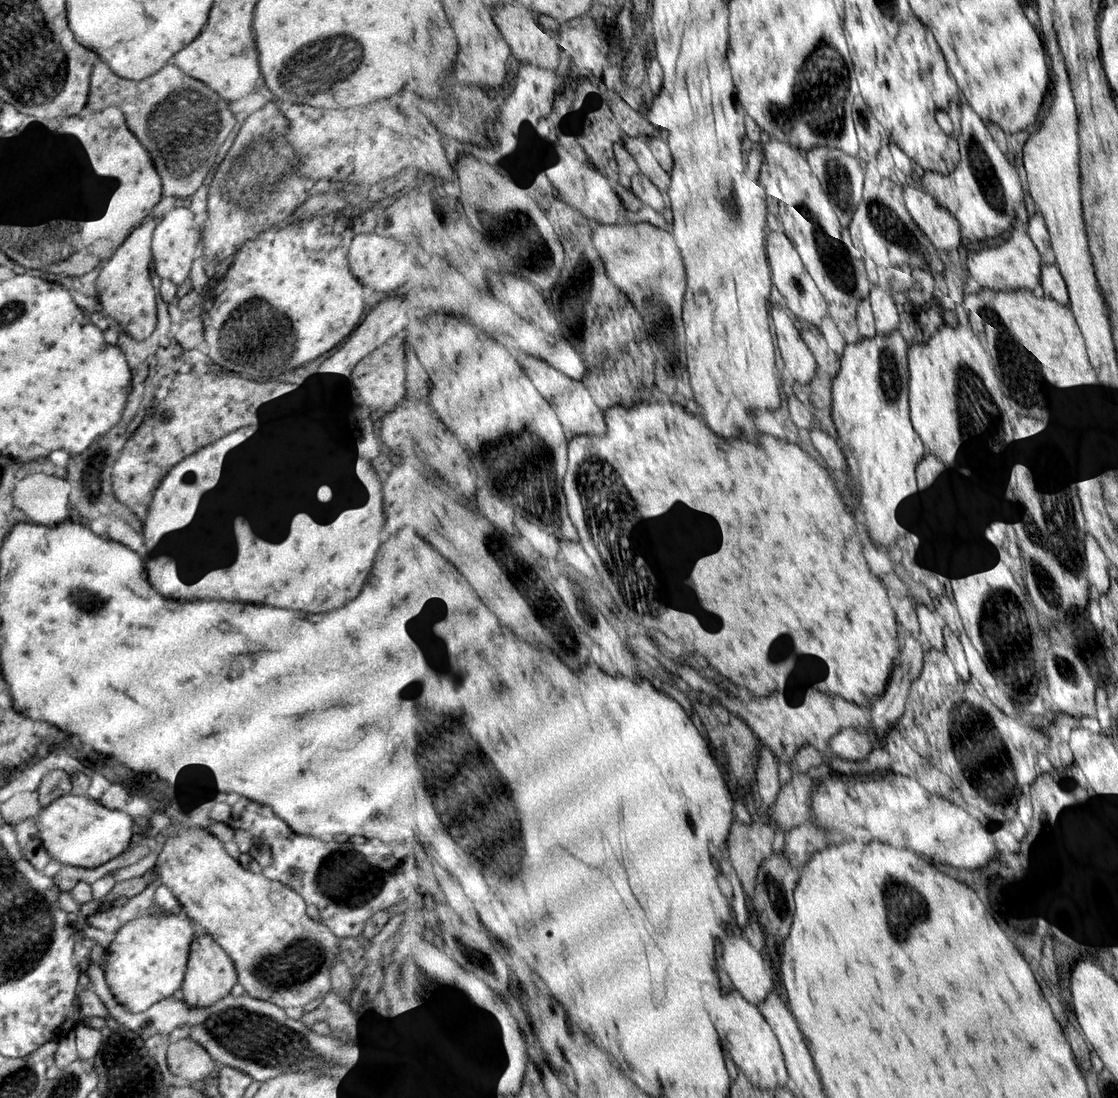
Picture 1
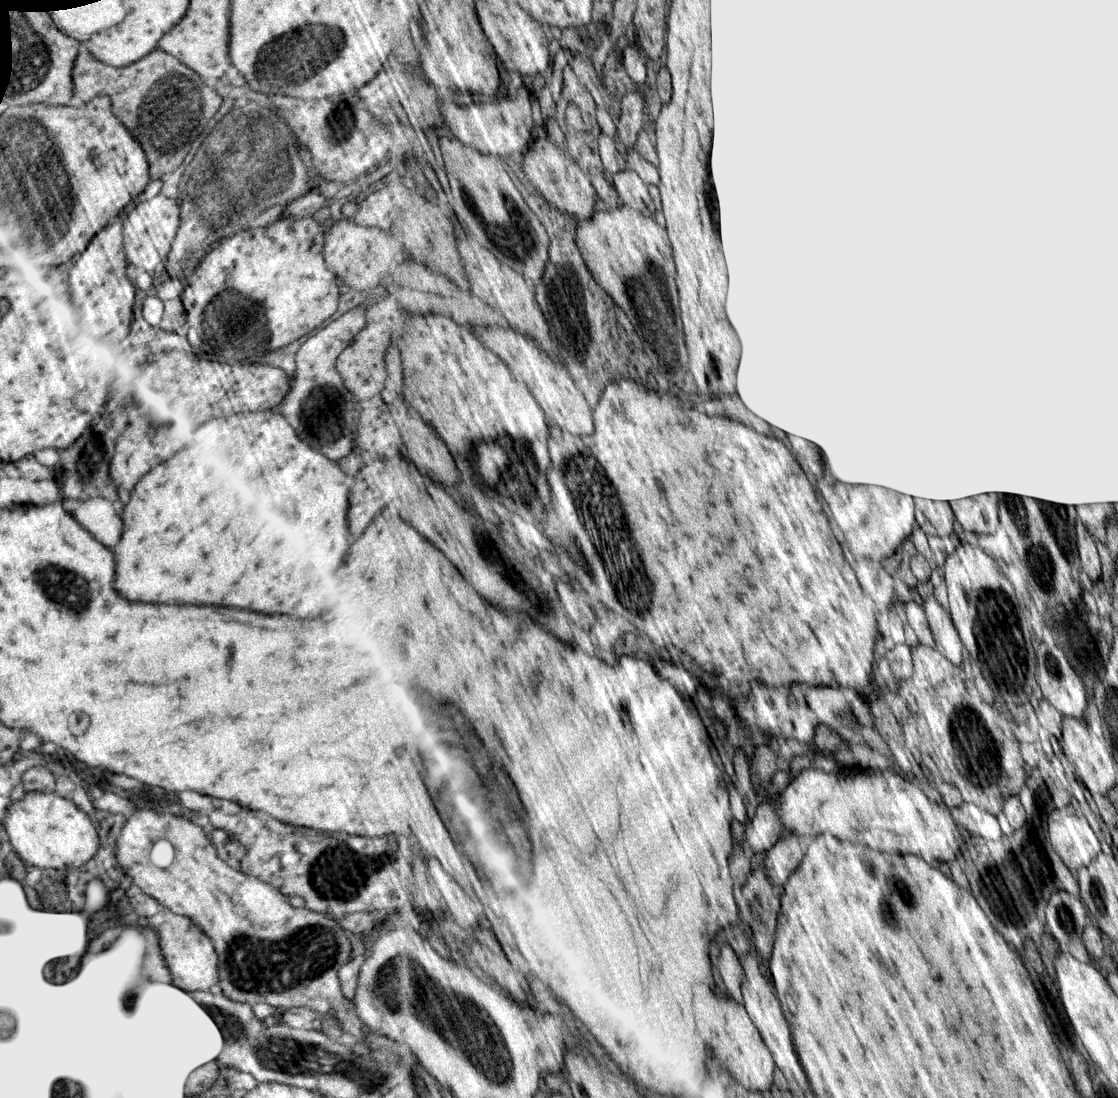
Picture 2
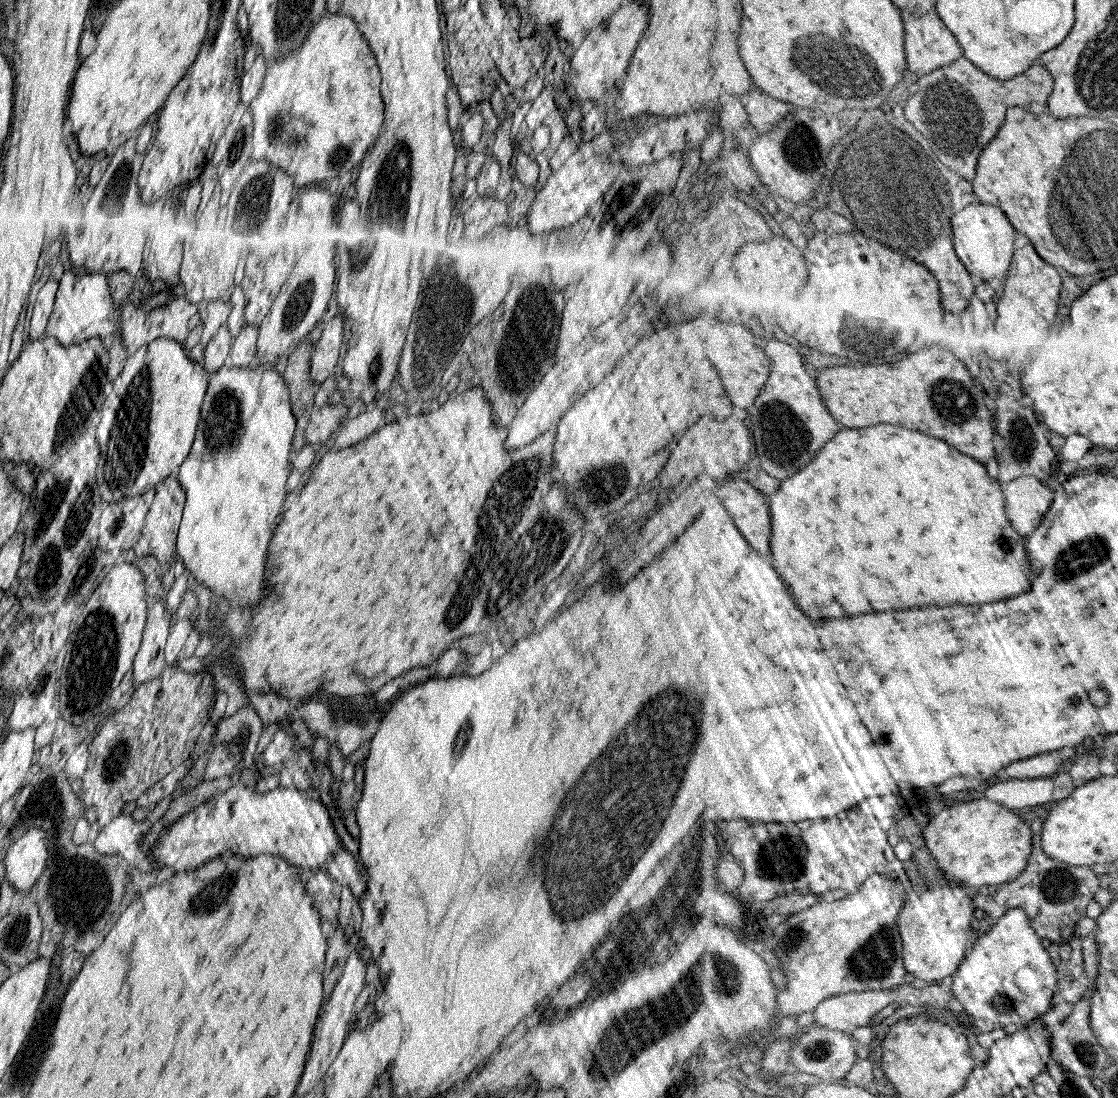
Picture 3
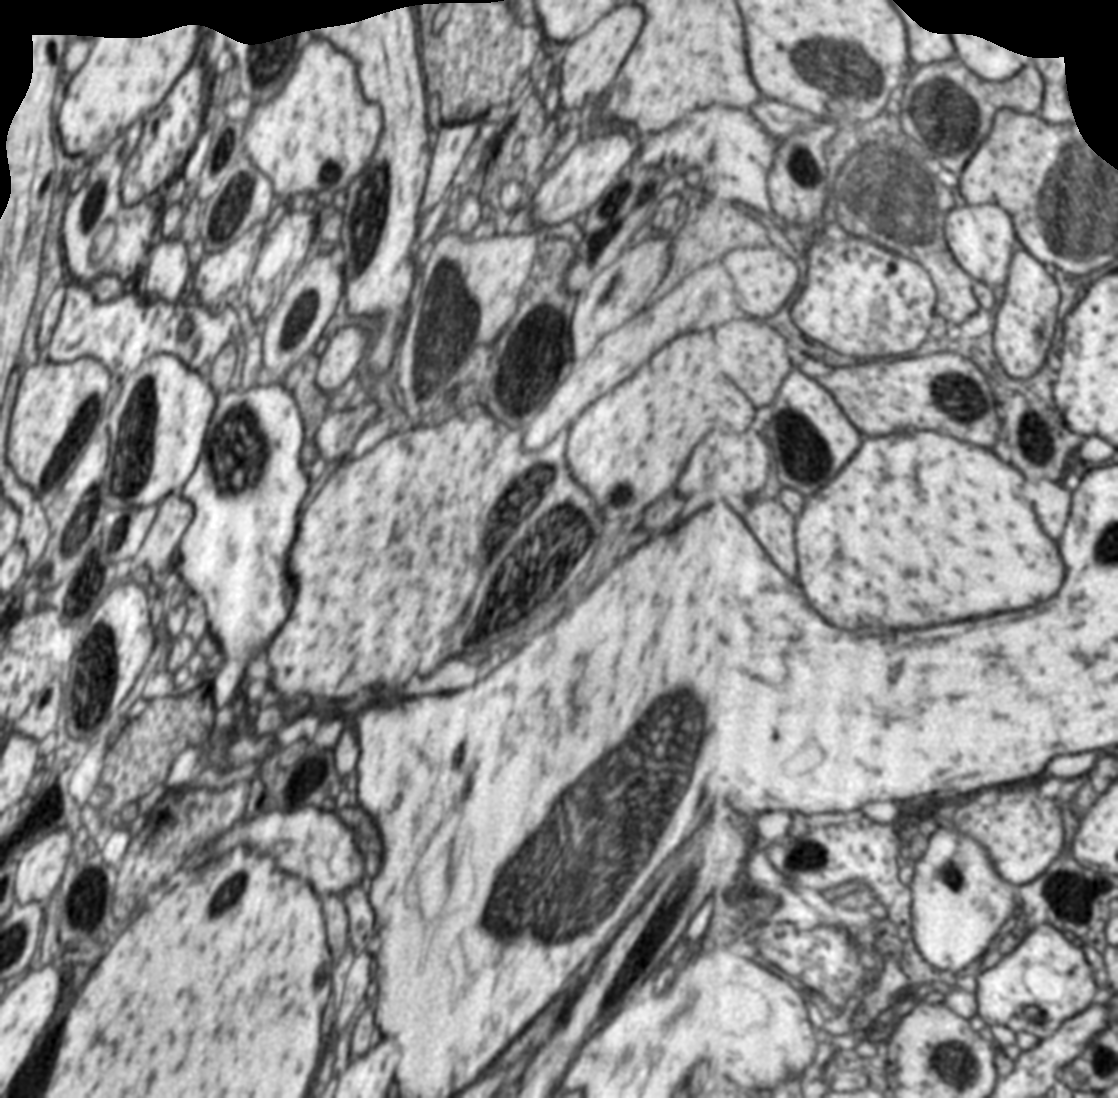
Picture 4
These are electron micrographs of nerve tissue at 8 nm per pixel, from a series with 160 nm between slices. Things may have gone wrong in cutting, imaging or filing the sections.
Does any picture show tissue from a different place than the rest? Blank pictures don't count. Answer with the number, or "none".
none

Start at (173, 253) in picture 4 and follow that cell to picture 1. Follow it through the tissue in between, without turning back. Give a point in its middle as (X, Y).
(942, 227)

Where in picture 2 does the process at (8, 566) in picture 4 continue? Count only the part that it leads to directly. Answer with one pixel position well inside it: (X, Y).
(1090, 562)

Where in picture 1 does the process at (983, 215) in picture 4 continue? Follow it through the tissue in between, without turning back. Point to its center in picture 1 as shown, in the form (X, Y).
(177, 237)

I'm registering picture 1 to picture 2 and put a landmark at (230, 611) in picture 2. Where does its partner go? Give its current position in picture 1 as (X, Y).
(236, 612)

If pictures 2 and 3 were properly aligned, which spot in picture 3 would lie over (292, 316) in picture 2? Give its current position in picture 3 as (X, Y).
(810, 318)

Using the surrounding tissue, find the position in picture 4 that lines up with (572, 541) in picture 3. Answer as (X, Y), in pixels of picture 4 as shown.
(582, 542)

